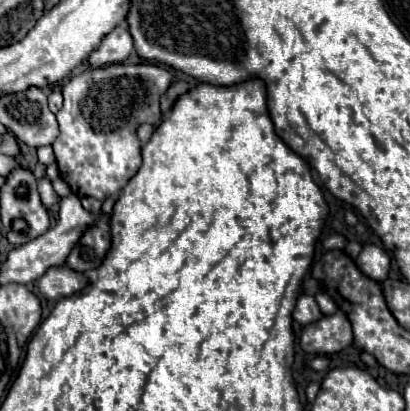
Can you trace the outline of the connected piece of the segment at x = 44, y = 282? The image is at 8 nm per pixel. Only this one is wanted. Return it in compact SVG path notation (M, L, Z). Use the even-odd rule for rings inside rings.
M51 267L45 271L45 275L39 279L39 289L47 299L59 299L73 295L75 291L83 289L87 285L87 279L83 273L71 271L67 267Z

